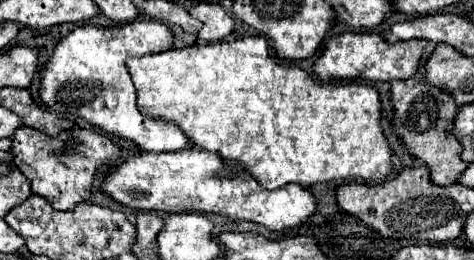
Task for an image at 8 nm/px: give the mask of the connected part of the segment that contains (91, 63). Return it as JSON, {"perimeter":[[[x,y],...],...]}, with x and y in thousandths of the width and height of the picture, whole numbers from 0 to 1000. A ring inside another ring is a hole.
{"perimeter":[[[276,81],[247,104],[162,104],[112,181],[108,219],[95,235],[82,304],[82,373],[103,427],[171,450],[230,519],[285,550],[297,588],[395,573],[403,542],[369,481],[357,481],[357,465],[319,465],[293,435],[285,335],[259,250],[268,219],[302,219],[361,181],[365,127],[335,81]]]}

